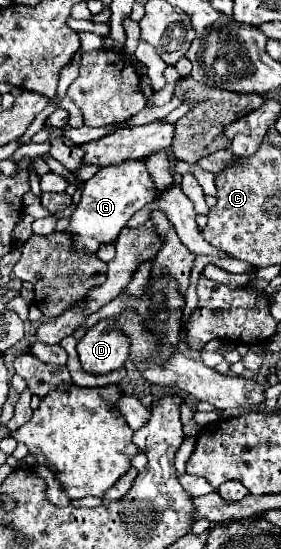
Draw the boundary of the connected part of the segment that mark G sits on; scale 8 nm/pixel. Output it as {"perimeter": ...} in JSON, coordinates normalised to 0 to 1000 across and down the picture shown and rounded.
{"perimeter":[[[452,290],[438,297],[367,304],[302,333],[288,366],[253,392],[253,410],[238,413],[238,421],[274,428],[274,454],[338,461],[359,443],[409,439],[452,403],[523,370],[537,370],[537,322],[523,319],[509,293]]]}

